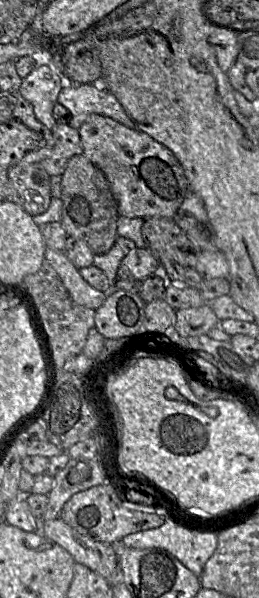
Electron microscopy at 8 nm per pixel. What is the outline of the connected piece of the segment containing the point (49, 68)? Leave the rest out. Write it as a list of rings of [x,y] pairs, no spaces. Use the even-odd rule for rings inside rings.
[[[39,63],[22,80],[18,89],[22,97],[32,105],[36,118],[51,130],[56,125],[52,109],[66,83],[61,73],[50,63]]]

